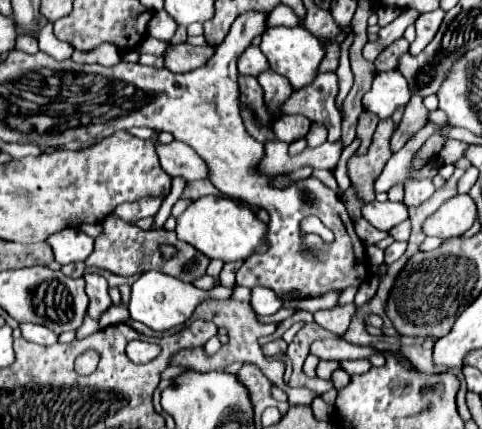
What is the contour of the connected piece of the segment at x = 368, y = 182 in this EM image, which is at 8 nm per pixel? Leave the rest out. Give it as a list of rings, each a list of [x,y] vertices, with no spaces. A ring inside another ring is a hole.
[[[381,120],[377,124],[377,130],[373,134],[373,140],[371,140],[371,146],[367,150],[367,154],[353,154],[349,160],[347,160],[347,174],[349,174],[349,180],[355,188],[355,194],[361,202],[371,202],[375,200],[375,180],[379,178],[383,166],[387,164],[387,160],[393,156],[391,148],[389,148],[389,138],[391,138],[391,132],[393,132],[395,124],[393,120]]]

